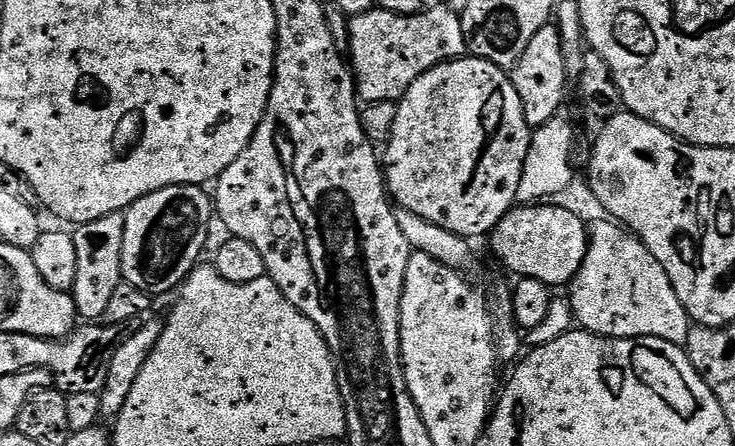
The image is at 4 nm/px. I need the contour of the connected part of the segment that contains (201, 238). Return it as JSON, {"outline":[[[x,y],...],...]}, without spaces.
{"outline":[[[179,184],[143,196],[124,212],[124,237],[122,238],[123,283],[132,284],[138,290],[156,298],[163,292],[179,289],[188,279],[193,268],[201,263],[200,255],[208,244],[208,227],[214,224],[214,200],[199,184]]]}

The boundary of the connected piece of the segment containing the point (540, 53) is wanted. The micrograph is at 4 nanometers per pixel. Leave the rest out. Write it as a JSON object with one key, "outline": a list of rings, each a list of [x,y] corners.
{"outline":[[[549,22],[542,26],[542,30],[538,30],[538,34],[534,34],[530,46],[526,46],[526,51],[522,53],[522,58],[518,58],[510,75],[514,90],[518,90],[518,98],[522,98],[522,114],[529,128],[538,129],[561,115],[564,87],[570,83],[570,77],[566,62],[562,58],[562,38],[555,23]]]}

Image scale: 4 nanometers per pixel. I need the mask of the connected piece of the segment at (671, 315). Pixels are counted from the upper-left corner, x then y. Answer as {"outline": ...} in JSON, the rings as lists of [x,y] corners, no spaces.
{"outline":[[[611,219],[591,221],[586,258],[570,285],[575,323],[596,336],[637,340],[639,336],[662,338],[671,344],[687,345],[693,325],[688,311],[678,302],[674,286],[662,270],[662,262],[632,235]]]}

